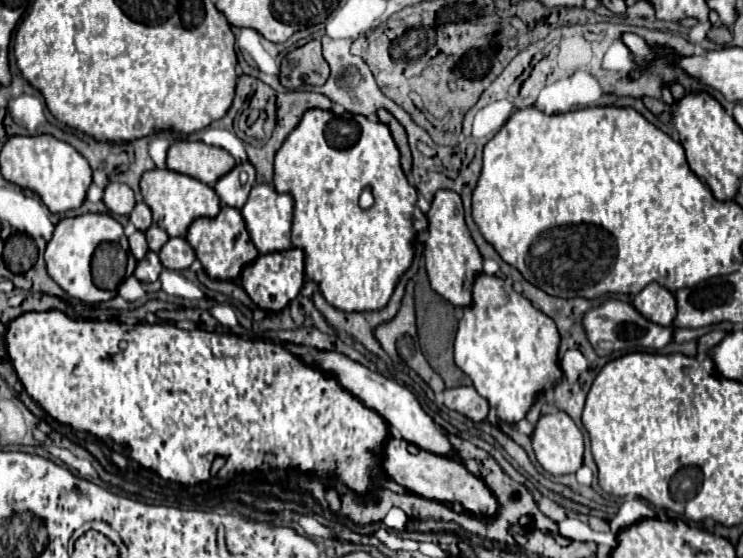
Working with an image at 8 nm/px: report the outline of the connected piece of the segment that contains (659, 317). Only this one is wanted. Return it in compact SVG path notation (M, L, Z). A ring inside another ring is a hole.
M649 283L641 293L637 293L633 305L643 317L657 325L669 327L675 319L675 297L659 283Z

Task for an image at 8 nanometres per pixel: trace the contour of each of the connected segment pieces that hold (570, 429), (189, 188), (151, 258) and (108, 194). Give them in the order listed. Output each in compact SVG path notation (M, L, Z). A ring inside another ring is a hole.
M563 411L543 415L533 433L533 451L551 475L575 473L583 465L583 433Z
M153 169L143 173L141 195L153 213L155 225L165 229L169 237L183 237L197 217L215 217L221 211L221 201L209 185L169 169Z
M149 251L147 253L147 259L139 261L137 263L137 269L135 269L135 277L141 281L141 283L153 283L159 279L159 273L163 271L163 265L157 257L157 253Z
M109 183L105 187L105 195L103 195L103 203L107 205L107 209L115 215L125 215L129 217L129 213L135 207L135 195L131 191L129 185L123 183Z

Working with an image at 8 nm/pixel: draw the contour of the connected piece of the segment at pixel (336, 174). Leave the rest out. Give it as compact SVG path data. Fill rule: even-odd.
M311 109L277 151L273 185L279 193L289 193L297 201L293 247L303 247L305 275L319 285L327 303L347 313L383 309L389 303L399 277L413 263L413 243L419 231L427 229L427 217L417 207L417 191L409 185L401 169L399 149L389 127L369 121L363 115L333 117L329 121L329 111ZM365 187L371 189L375 199L369 209L359 207L359 195Z

